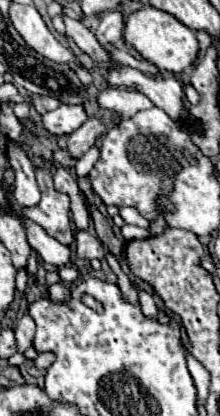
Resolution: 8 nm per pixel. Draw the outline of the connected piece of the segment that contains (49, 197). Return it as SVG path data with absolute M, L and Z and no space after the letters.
M38 169L38 185L42 191L42 201L32 209L22 209L22 213L40 225L50 237L58 239L62 245L74 241L70 227L70 197L58 193L52 185L52 177L46 169Z

